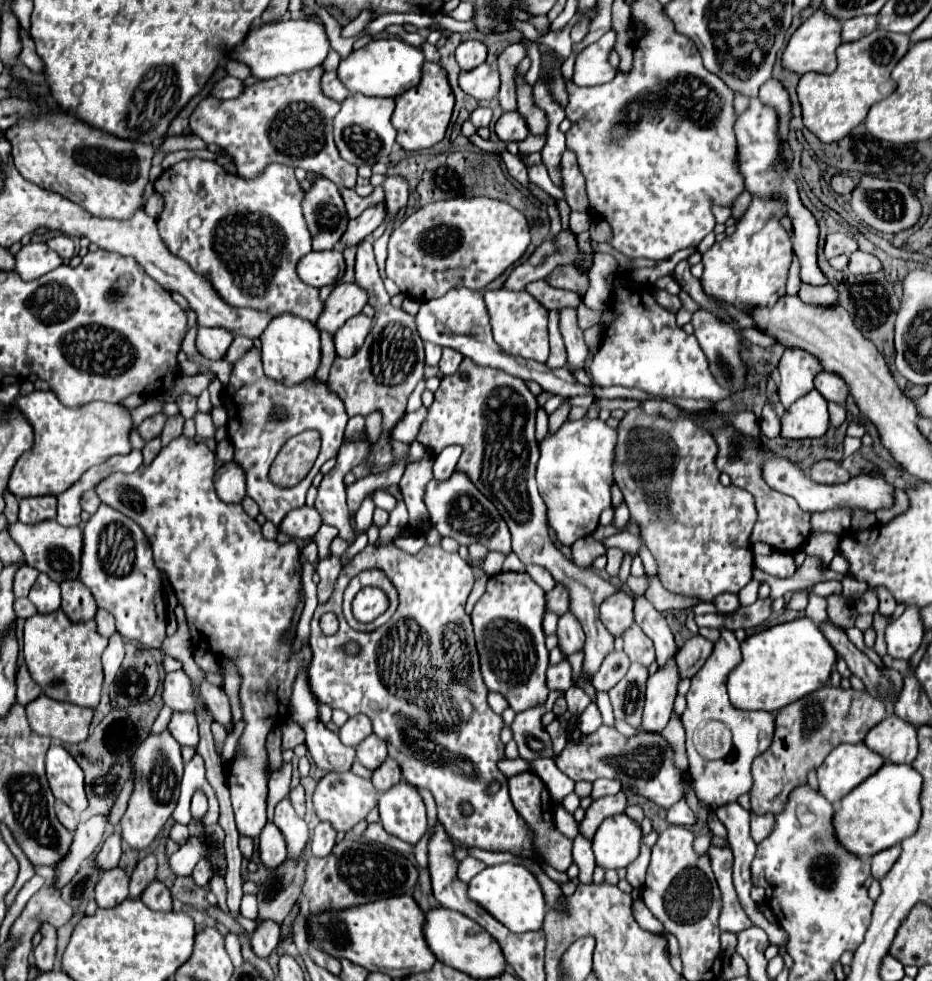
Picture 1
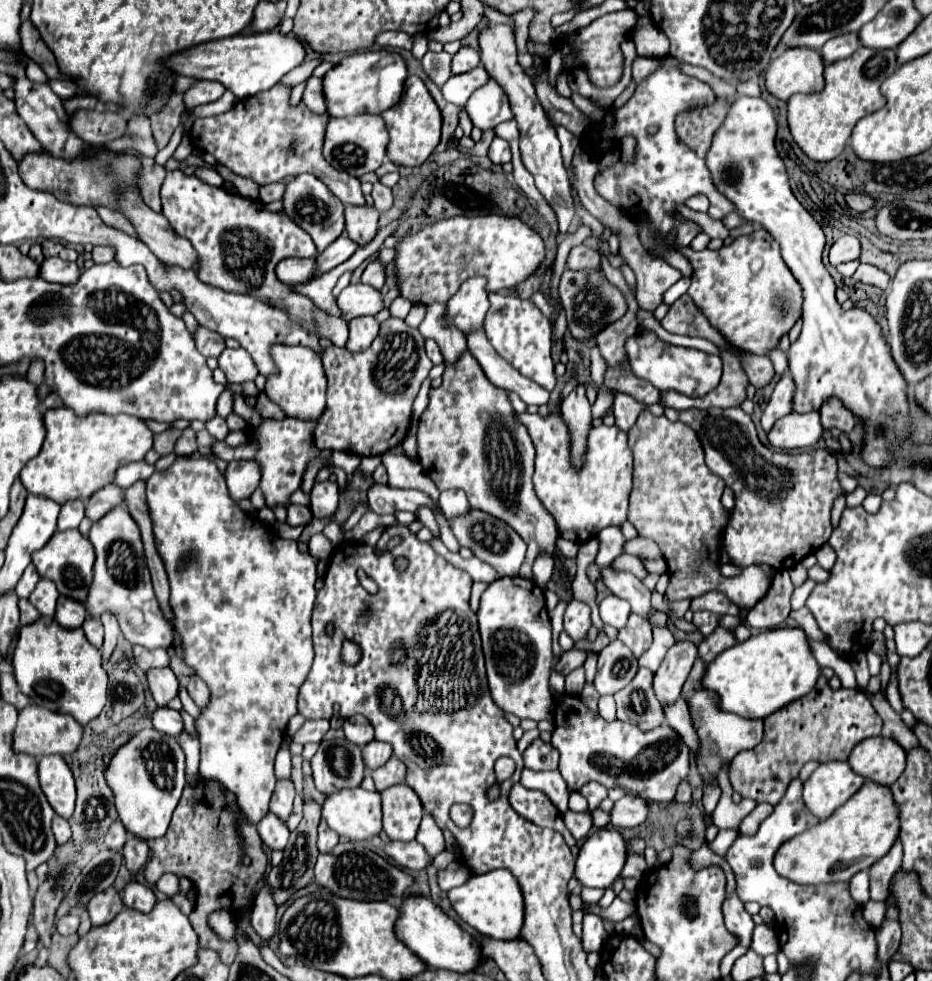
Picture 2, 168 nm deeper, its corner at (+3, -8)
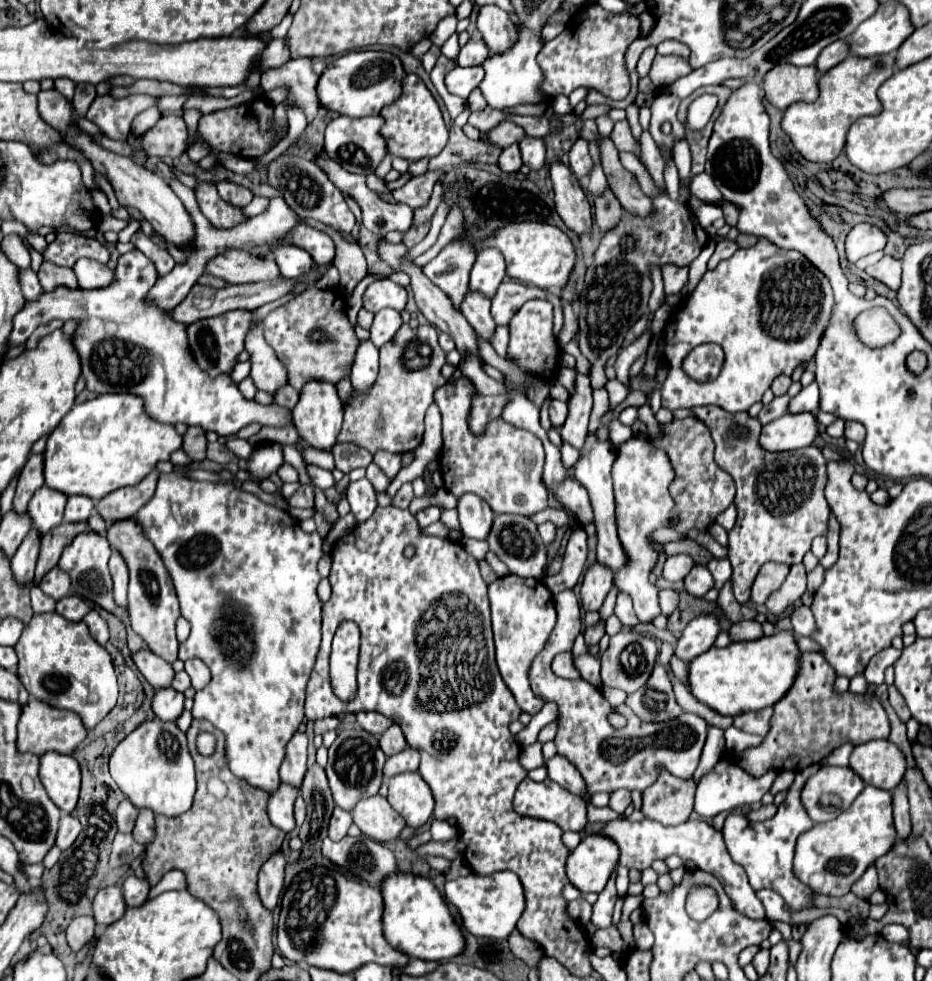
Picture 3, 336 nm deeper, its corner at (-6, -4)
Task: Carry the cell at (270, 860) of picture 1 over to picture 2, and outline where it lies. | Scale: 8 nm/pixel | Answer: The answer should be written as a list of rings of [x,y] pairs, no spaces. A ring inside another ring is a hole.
[[[273,813],[265,815],[265,821],[261,821],[257,825],[257,831],[263,839],[263,843],[271,849],[271,851],[283,851],[287,841],[289,841],[289,829],[287,825],[281,825],[281,821],[277,821],[277,817],[273,817]]]

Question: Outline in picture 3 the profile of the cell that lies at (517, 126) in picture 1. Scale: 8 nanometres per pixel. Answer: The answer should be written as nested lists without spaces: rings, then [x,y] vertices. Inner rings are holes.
[[[510,145],[502,151],[500,155],[500,161],[498,161],[498,167],[504,171],[504,173],[518,173],[520,167],[522,167],[522,159],[520,159],[520,149],[518,145]]]

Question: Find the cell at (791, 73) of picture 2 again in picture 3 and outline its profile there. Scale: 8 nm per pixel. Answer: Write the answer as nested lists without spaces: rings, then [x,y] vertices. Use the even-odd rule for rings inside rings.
[[[776,65],[764,75],[762,91],[768,103],[780,111],[798,101],[812,103],[818,97],[816,67]]]

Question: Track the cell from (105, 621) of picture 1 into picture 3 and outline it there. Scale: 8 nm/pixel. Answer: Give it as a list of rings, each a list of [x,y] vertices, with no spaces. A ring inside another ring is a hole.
[[[90,611],[90,613],[84,617],[84,623],[88,625],[90,635],[92,635],[100,645],[104,645],[104,643],[108,641],[108,625],[106,625],[106,621],[104,621],[96,611]]]

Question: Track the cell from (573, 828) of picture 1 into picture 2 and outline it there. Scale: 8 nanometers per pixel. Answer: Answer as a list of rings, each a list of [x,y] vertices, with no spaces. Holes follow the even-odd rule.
[[[565,811],[563,813],[563,821],[567,825],[567,829],[571,831],[571,835],[579,841],[583,837],[587,837],[589,829],[591,829],[591,815],[589,811],[585,813],[573,813],[573,811]]]

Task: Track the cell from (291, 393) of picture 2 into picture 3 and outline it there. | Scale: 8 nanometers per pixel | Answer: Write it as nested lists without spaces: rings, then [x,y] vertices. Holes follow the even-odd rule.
[[[318,381],[306,383],[306,389],[302,389],[302,393],[300,393],[298,405],[292,409],[292,419],[300,433],[300,439],[306,441],[310,447],[314,447],[318,451],[328,451],[328,453],[332,451],[332,447],[336,445],[336,439],[340,435],[342,417],[344,417],[344,407],[340,403],[336,387],[318,383]]]

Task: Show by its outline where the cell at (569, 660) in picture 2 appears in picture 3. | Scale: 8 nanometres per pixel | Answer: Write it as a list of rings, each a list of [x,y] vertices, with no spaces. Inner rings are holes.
[[[600,619],[596,625],[584,629],[584,637],[586,637],[586,643],[588,643],[588,645],[594,645],[594,643],[598,643],[598,641],[602,639],[602,635],[604,635],[604,625],[606,625],[606,621]]]

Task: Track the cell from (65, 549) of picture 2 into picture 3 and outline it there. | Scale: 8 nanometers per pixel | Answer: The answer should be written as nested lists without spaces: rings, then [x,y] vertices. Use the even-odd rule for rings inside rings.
[[[84,531],[80,533],[72,545],[68,545],[60,557],[60,563],[58,567],[64,569],[70,579],[72,579],[72,589],[74,593],[78,593],[80,597],[88,599],[88,601],[94,601],[96,605],[100,605],[102,609],[110,611],[112,615],[116,615],[124,625],[126,625],[126,633],[128,633],[128,649],[130,651],[138,651],[138,649],[148,649],[148,645],[142,641],[142,637],[138,637],[132,627],[130,627],[130,619],[128,619],[128,613],[124,607],[116,605],[114,601],[114,595],[112,595],[112,577],[110,577],[110,571],[108,571],[108,559],[110,559],[110,543],[104,535],[100,533],[94,533],[94,531]]]

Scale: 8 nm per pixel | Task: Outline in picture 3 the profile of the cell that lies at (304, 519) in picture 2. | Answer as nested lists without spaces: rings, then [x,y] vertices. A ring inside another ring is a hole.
[[[300,485],[298,491],[288,499],[292,507],[314,507],[314,487],[312,485]]]

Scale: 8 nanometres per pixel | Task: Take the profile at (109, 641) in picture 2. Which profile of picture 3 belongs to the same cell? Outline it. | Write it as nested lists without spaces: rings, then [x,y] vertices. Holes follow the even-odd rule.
[[[112,551],[110,557],[110,573],[114,579],[114,599],[118,601],[118,605],[126,607],[126,589],[128,589],[128,567],[124,557],[118,551]]]

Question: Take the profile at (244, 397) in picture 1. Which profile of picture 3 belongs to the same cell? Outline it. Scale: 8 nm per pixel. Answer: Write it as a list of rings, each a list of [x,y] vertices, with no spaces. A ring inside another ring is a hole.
[[[284,463],[284,465],[278,469],[278,475],[280,475],[280,479],[282,479],[284,483],[298,483],[298,471],[296,471],[292,465],[288,465],[288,463]]]

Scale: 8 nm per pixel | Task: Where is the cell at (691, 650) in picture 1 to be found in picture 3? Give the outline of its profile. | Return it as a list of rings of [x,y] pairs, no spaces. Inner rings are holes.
[[[740,621],[734,623],[730,629],[730,637],[732,641],[744,641],[744,639],[758,639],[762,637],[762,623],[758,621]]]

